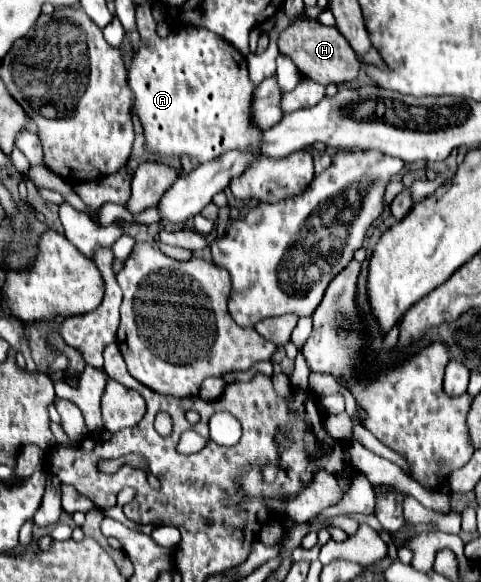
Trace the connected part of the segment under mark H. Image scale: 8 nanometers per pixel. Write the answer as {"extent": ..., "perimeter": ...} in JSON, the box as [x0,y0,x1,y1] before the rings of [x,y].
{"extent":[277,18,361,86],"perimeter":[[[309,18],[295,22],[285,32],[281,32],[277,44],[279,44],[279,52],[289,56],[295,62],[301,76],[311,78],[323,86],[351,82],[357,78],[359,68],[361,68],[359,56],[355,54],[355,50],[349,46],[345,36],[341,36],[341,32],[337,28],[321,26]]]}

